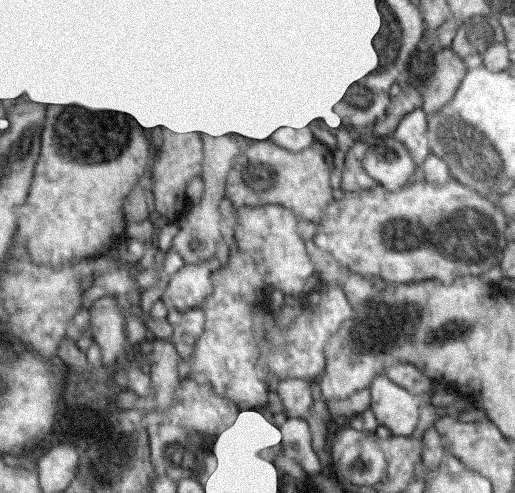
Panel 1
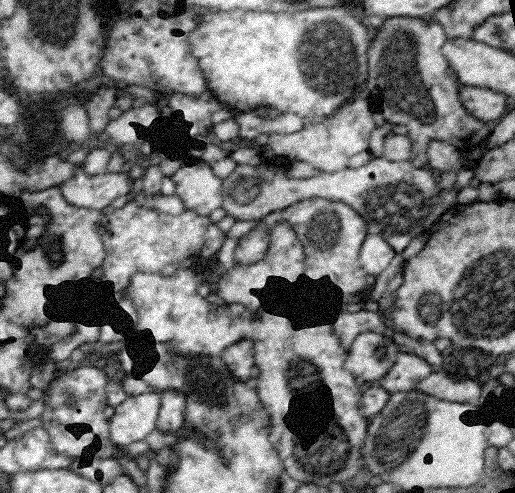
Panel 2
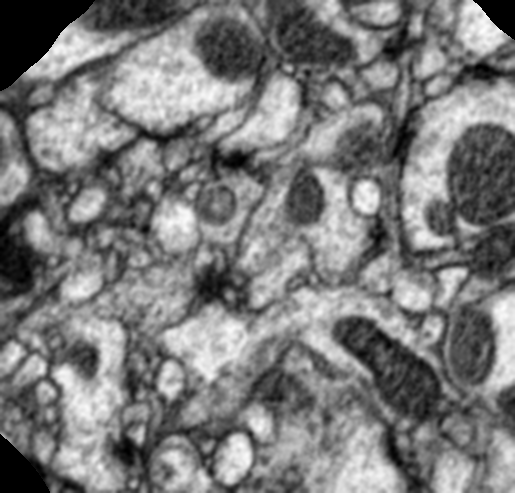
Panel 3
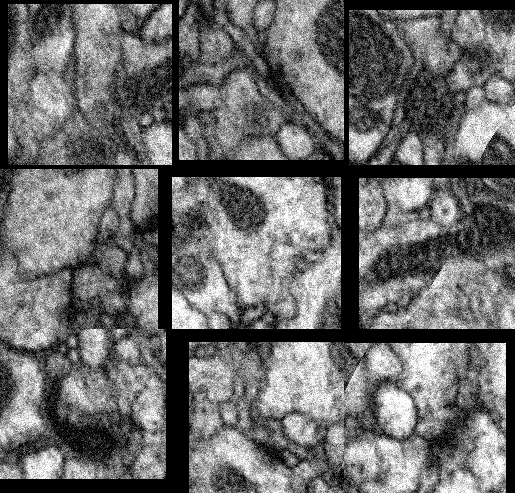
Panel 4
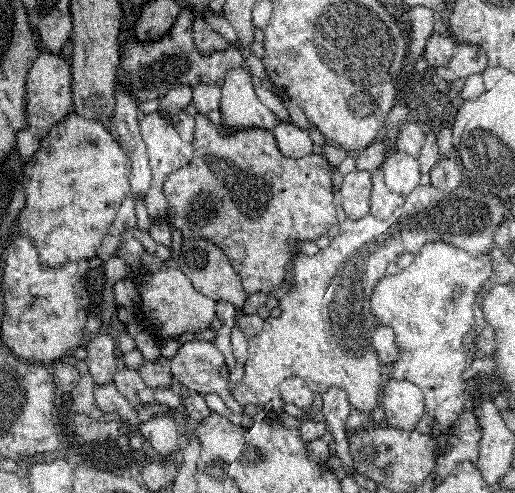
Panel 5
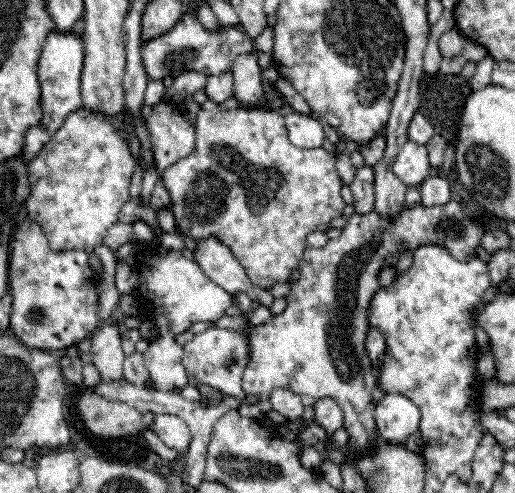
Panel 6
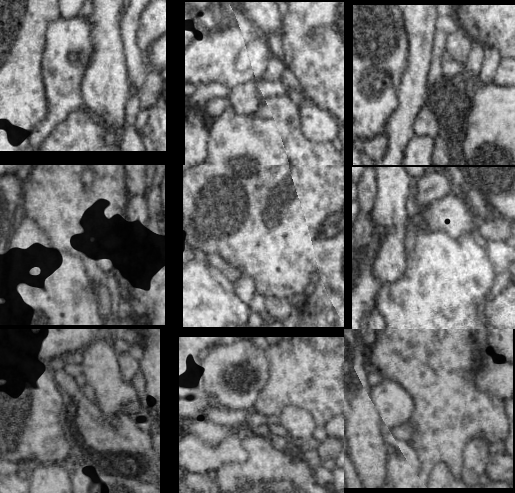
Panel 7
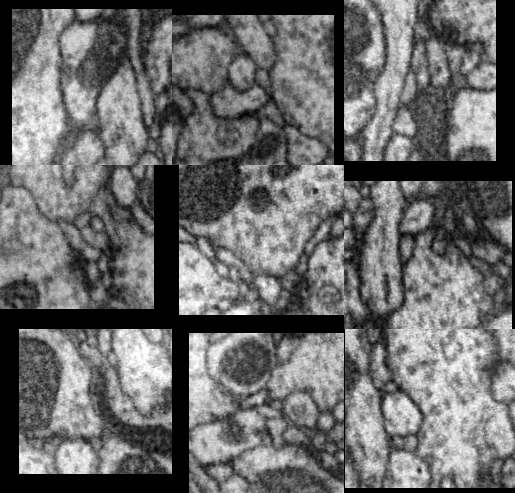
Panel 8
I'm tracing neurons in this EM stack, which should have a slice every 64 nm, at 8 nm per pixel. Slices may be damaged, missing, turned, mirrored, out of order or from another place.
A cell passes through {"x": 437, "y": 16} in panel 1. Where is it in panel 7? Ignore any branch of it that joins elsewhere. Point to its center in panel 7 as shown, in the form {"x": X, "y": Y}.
{"x": 459, "y": 45}

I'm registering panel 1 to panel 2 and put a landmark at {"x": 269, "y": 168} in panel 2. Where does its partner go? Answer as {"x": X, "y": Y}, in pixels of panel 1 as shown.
{"x": 184, "y": 216}

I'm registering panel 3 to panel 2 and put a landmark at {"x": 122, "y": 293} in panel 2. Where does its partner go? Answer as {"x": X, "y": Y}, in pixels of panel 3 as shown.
{"x": 162, "y": 353}

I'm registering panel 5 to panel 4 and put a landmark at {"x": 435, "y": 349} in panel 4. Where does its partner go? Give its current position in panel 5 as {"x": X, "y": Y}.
{"x": 442, "y": 339}

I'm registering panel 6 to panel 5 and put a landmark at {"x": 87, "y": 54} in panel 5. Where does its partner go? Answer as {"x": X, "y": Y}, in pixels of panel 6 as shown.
{"x": 94, "y": 43}

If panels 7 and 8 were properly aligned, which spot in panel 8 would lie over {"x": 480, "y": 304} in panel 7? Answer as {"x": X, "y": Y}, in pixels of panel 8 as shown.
{"x": 473, "y": 328}

